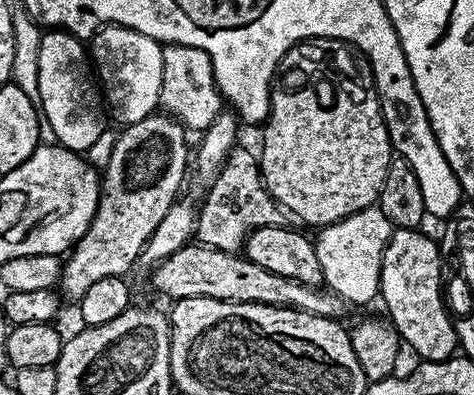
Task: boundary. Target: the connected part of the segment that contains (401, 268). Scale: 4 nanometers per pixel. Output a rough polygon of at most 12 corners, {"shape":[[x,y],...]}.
{"shape":[[394,229],[380,301],[423,361],[455,356],[439,242]]}

